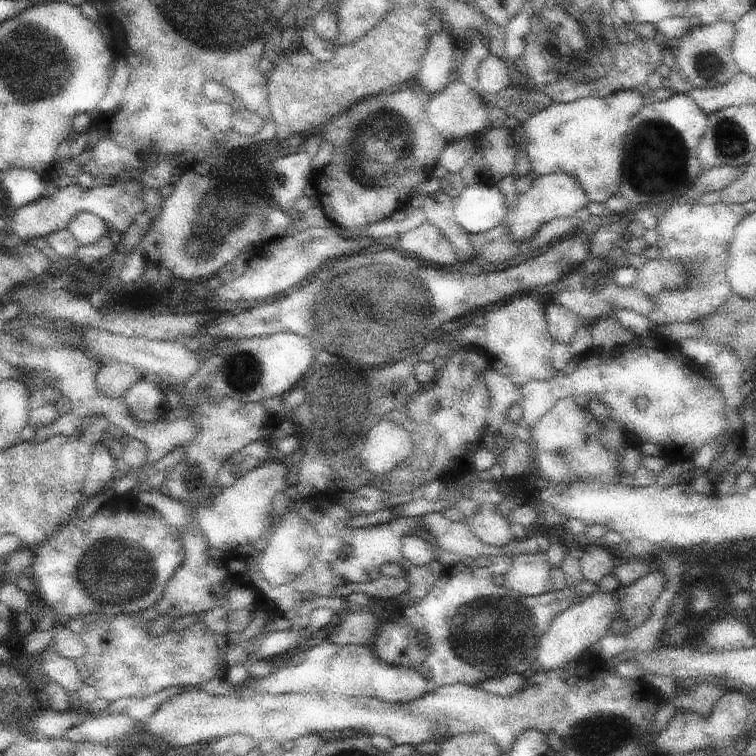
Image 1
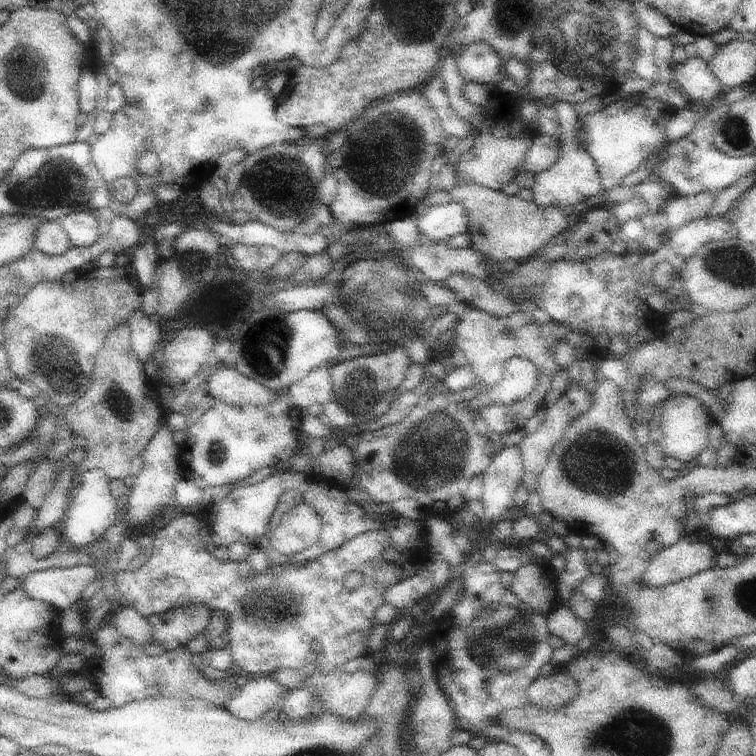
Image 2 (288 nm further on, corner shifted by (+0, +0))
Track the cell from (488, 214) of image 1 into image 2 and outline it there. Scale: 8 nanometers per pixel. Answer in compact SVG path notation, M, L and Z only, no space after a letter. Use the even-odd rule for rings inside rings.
M447 202L445 206L433 206L421 218L421 222L417 222L417 230L433 242L441 242L457 234L467 234L467 210L455 202Z

